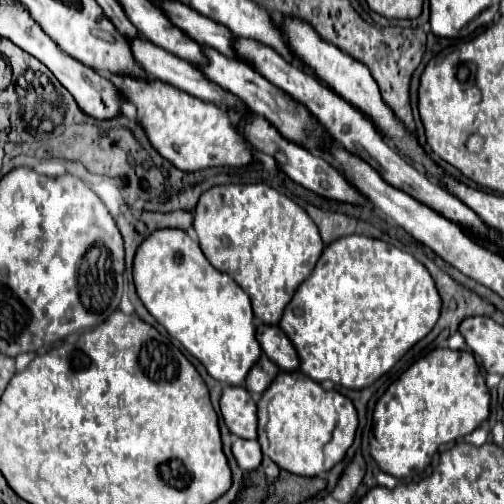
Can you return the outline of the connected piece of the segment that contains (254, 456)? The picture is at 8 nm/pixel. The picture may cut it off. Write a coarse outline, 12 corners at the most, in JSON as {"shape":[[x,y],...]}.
{"shape":[[236,439],[232,453],[244,471],[262,463],[258,441]]}

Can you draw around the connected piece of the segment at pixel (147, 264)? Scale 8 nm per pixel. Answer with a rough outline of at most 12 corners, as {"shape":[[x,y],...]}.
{"shape":[[184,231],[134,259],[148,313],[220,383],[262,355],[250,297]]}

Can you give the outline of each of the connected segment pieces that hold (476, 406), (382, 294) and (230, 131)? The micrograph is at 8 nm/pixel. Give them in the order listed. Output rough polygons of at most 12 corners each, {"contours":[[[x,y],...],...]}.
{"contours":[[[434,349],[374,409],[398,479],[490,415],[470,351]],[[330,243],[280,321],[314,381],[364,389],[436,325],[410,253]],[[112,77],[182,171],[252,161],[228,113],[160,79]]]}

